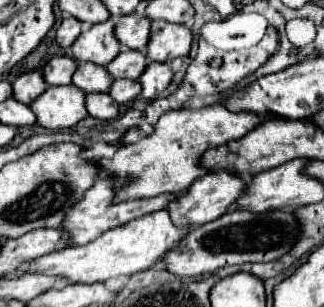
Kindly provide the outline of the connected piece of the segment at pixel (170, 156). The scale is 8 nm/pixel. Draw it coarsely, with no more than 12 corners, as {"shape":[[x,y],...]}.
{"shape":[[221,104],[167,112],[155,132],[95,160],[133,178],[117,202],[185,192],[203,152],[263,118]]}

